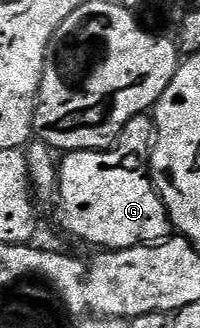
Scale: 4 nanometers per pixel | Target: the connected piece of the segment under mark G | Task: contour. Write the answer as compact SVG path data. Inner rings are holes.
M144 113L133 117L114 140L112 146L101 151L68 151L58 164L59 223L75 239L92 243L95 249L124 251L130 247L145 247L172 238L171 218L149 174L149 156L155 141L155 120Z

